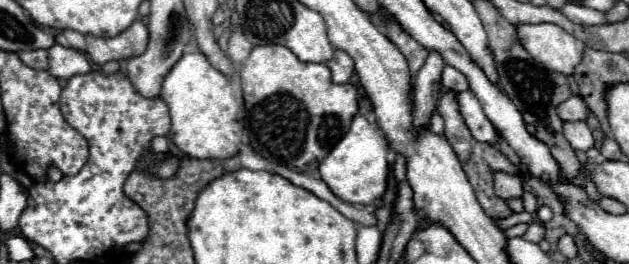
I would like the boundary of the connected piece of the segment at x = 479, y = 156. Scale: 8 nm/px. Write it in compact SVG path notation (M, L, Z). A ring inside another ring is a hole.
M446 91L440 97L438 113L444 117L444 123L446 123L444 135L446 135L448 143L452 145L454 153L458 155L458 159L460 159L466 175L468 175L468 181L470 181L470 185L476 191L476 197L478 197L484 213L488 217L510 217L512 209L506 205L506 201L502 201L502 199L498 199L494 195L494 173L496 171L516 171L518 167L514 163L510 163L506 157L502 157L502 153L496 147L490 147L486 143L478 143L476 139L472 139L472 135L470 135L470 131L468 131L468 127L466 127L466 123L462 119L462 115L460 115L460 107L458 107L458 99L456 99L454 91Z

